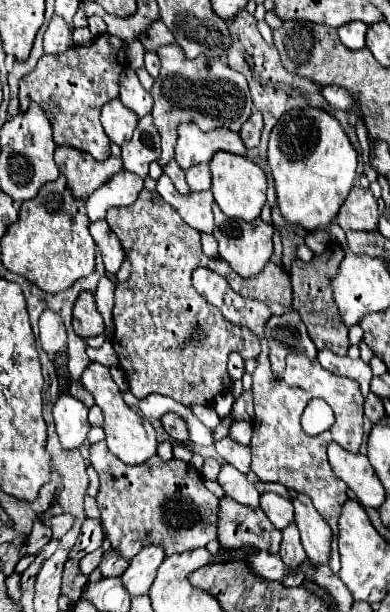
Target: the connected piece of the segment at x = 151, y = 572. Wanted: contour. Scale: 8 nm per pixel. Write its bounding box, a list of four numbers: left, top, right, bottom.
[122,546,164,596]

